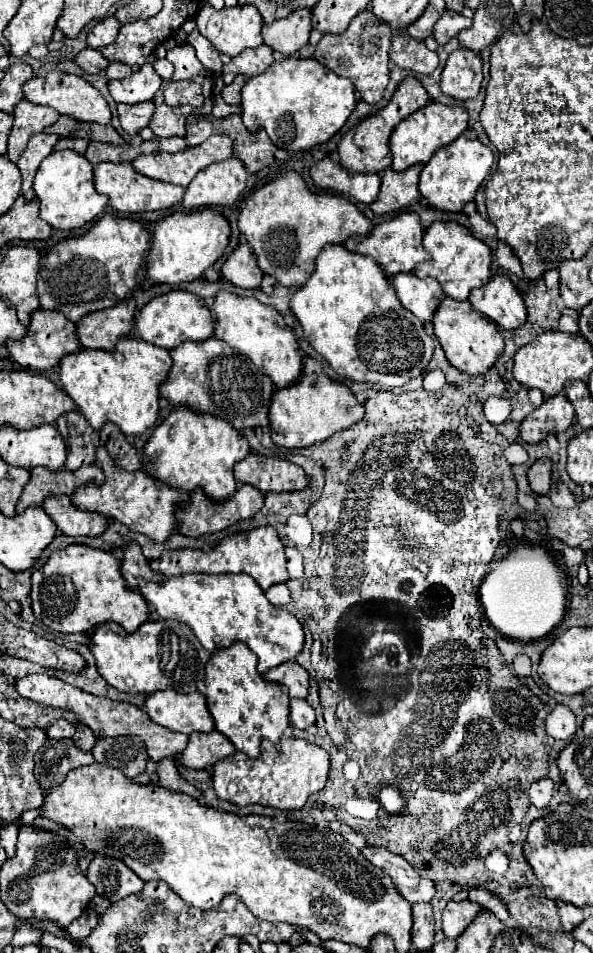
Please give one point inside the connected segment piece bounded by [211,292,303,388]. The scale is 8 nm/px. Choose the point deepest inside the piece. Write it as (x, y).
(259, 331)

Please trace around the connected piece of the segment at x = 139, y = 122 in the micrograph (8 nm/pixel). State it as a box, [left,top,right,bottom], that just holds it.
[119,102,155,136]

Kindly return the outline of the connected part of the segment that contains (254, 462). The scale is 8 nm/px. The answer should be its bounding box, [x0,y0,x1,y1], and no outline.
[235,454,309,494]

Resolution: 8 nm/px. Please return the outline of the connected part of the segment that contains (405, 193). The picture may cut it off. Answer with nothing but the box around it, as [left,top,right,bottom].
[371,164,423,216]

